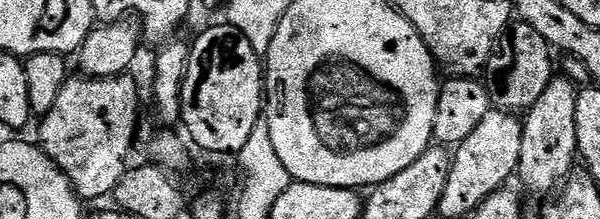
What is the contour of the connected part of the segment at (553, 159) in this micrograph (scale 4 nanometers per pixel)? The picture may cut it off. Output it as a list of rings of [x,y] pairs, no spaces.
[[[552,77],[551,82],[541,92],[541,98],[533,108],[526,111],[522,119],[523,135],[521,136],[521,156],[517,178],[531,194],[554,195],[566,183],[573,173],[571,165],[577,162],[579,145],[577,144],[577,96],[579,90],[567,78]]]

